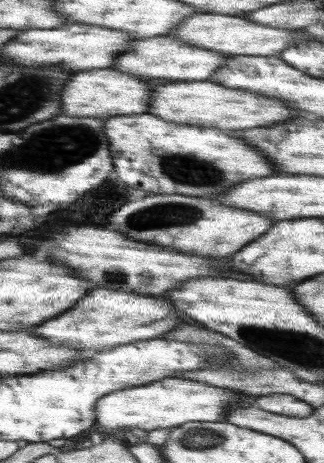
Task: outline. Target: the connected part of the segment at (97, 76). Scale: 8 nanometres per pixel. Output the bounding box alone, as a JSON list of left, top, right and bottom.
[59,69,153,117]

